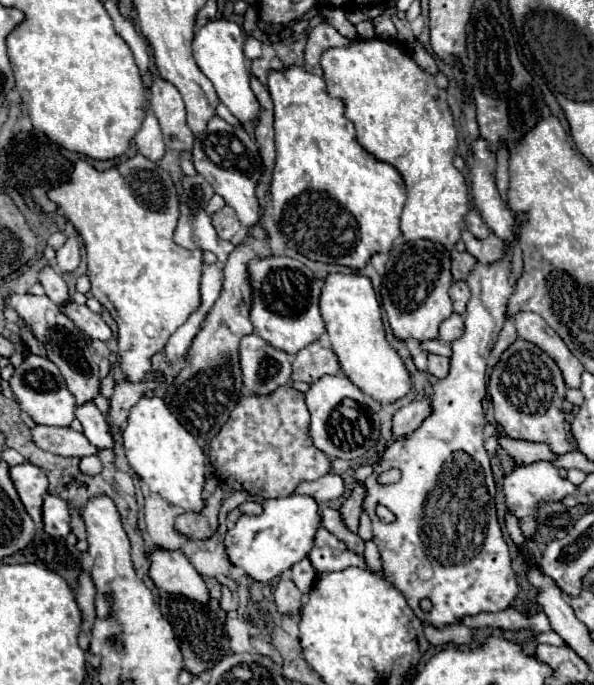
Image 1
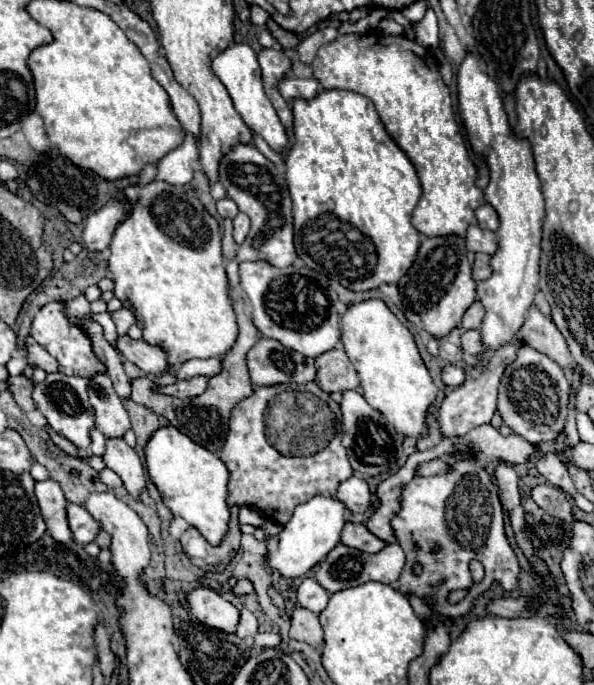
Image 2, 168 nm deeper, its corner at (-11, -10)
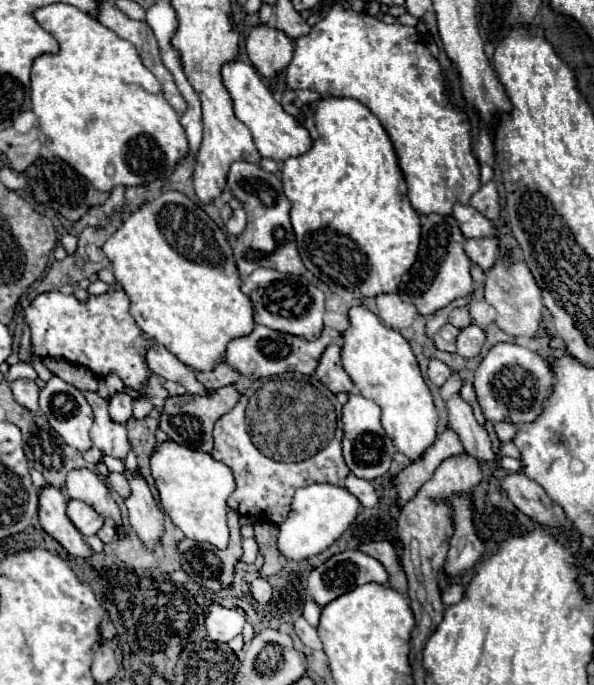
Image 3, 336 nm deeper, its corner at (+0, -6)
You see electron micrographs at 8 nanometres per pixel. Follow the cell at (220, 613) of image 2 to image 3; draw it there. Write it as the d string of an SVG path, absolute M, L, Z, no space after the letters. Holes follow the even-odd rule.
M210 602L206 606L206 618L204 626L208 632L208 638L214 642L230 642L234 636L238 636L244 628L244 616L238 610L224 608L216 602Z

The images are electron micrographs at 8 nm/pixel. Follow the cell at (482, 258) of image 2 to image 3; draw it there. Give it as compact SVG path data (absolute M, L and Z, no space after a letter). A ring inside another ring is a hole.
M494 236L488 238L470 238L464 244L464 252L468 252L468 258L472 260L472 264L478 264L484 272L488 272L492 268L492 264L498 260L498 242Z

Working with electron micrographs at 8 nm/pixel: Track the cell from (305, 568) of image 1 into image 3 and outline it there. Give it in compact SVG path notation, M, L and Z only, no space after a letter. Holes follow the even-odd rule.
M306 600L306 602L304 602L304 608L302 608L302 616L304 616L312 626L316 626L316 624L318 624L318 616L320 616L320 606L318 606L314 600Z

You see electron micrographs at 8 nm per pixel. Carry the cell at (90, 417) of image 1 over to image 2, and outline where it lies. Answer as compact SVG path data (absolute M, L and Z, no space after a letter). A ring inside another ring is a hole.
M107 440L107 454L103 460L107 468L115 470L121 476L131 498L141 502L141 492L147 488L147 480L137 452L129 448L125 440Z

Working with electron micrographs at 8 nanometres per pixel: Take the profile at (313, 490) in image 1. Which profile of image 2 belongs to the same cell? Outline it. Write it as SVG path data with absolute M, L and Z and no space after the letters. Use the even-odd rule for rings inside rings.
M351 476L349 480L345 480L339 486L335 498L343 500L343 504L347 504L347 508L351 512L359 512L359 514L367 512L373 506L369 484L363 478L359 478L359 476Z

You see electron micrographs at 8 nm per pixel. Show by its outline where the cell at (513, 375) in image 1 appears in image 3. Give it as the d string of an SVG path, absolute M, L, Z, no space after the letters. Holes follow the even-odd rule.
M496 344L474 372L474 390L486 420L512 422L516 426L530 424L540 416L548 396L552 394L554 376L542 356L520 344Z

